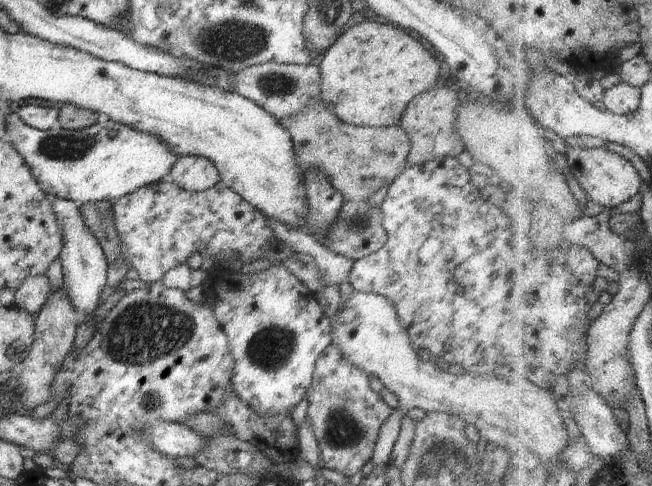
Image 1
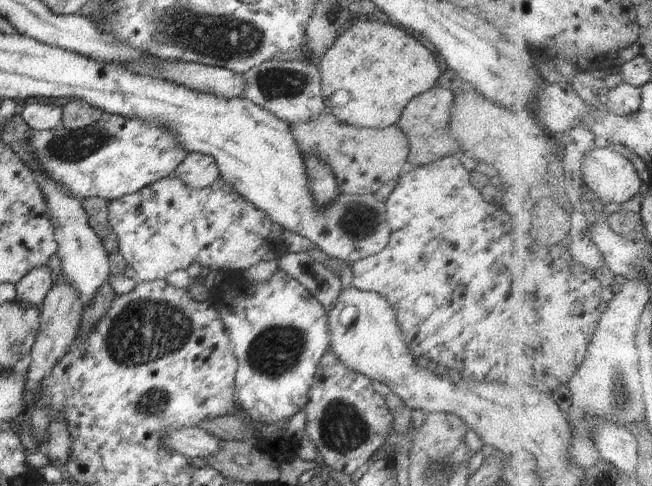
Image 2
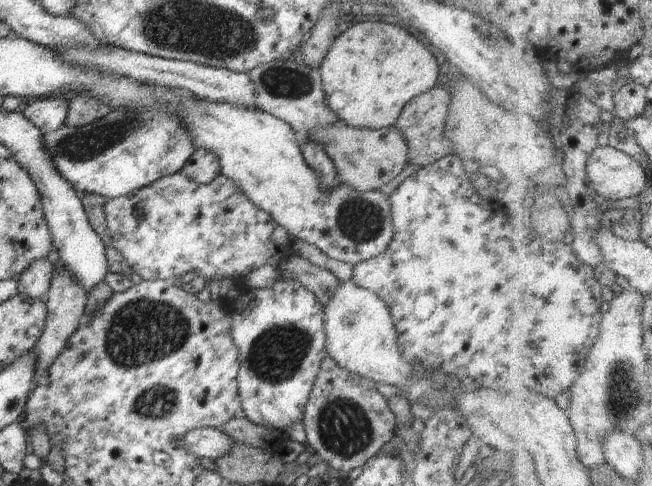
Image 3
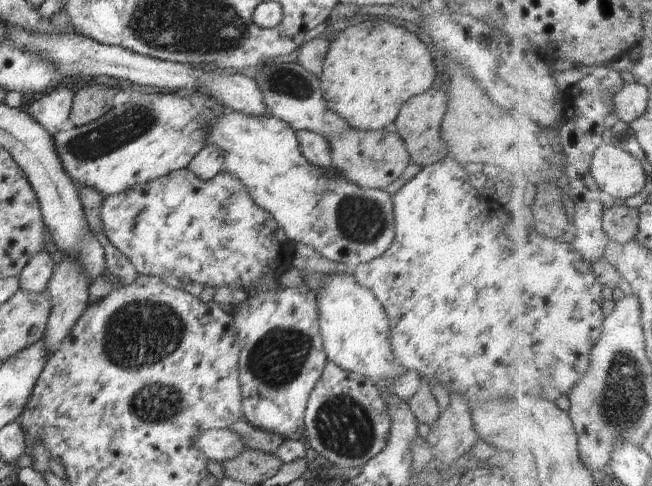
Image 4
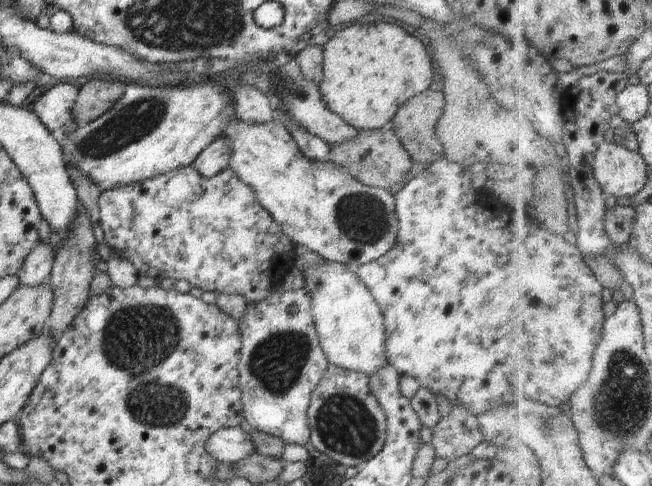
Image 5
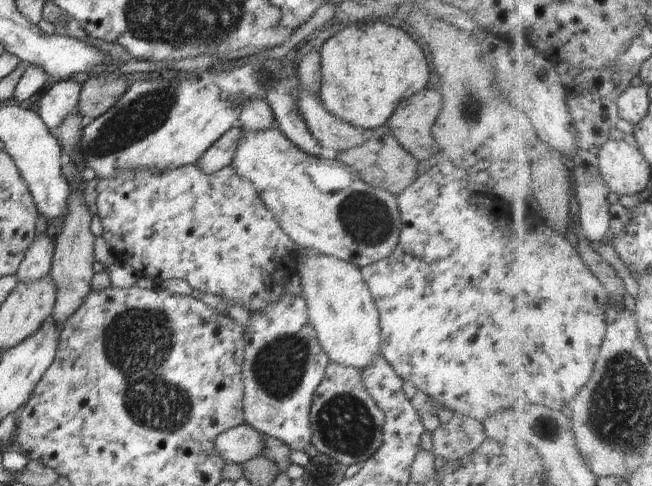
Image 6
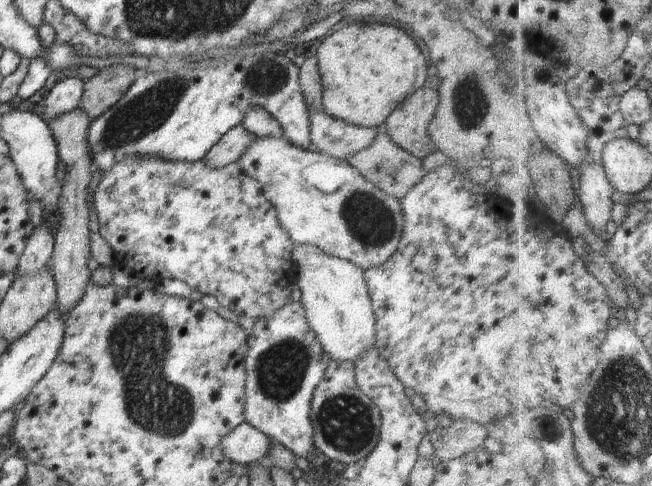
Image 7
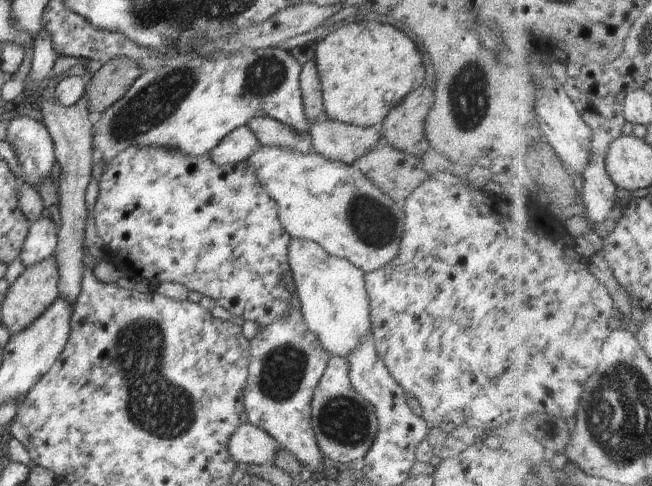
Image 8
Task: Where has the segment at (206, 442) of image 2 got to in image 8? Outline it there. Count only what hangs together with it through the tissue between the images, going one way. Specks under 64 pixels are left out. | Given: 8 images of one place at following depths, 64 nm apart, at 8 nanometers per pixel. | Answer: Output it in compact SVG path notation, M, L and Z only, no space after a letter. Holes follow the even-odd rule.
M248 422L241 424L230 437L228 452L242 464L274 464L281 446L265 430Z

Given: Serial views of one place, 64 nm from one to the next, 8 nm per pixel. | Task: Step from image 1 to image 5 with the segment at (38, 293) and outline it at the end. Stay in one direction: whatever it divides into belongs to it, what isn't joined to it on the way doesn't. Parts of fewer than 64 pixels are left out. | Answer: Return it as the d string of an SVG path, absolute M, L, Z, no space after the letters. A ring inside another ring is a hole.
M40 240L28 253L21 269L15 274L19 278L19 284L27 287L35 287L48 283L54 259L55 246Z

